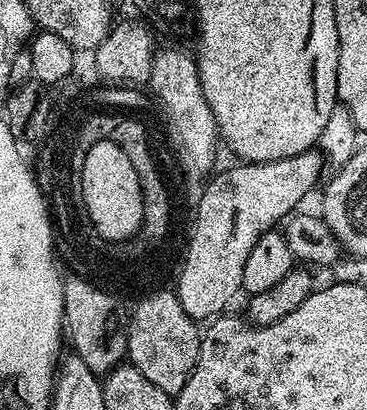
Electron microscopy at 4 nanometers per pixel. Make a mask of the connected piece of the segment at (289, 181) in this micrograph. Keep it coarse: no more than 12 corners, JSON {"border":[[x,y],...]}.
{"border":[[316,149],[234,164],[195,219],[177,299],[212,320],[266,232],[322,181]]}

